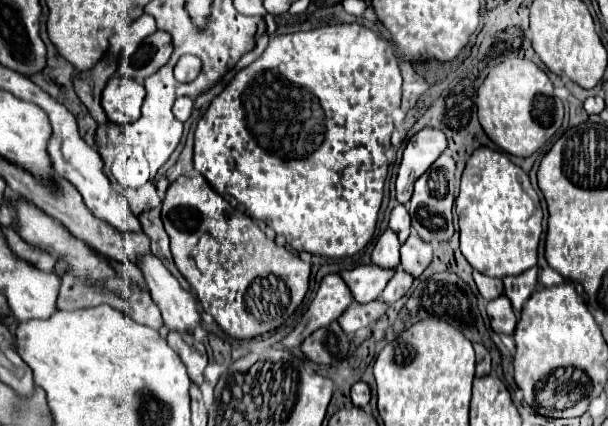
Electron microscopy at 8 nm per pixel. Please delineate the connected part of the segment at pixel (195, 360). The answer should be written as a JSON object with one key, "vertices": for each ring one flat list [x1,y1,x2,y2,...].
{"vertices":[[176,330,168,332,168,344,180,354,188,376,192,382,202,384,202,372,208,364,208,356,206,356,206,348,202,342,198,342,194,338,194,334,178,334]]}

